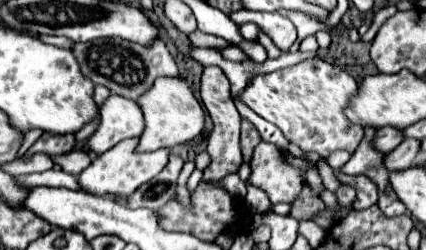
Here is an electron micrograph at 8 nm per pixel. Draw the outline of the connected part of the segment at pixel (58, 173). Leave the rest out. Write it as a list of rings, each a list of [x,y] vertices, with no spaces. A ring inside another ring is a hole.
[[[50,169],[44,173],[36,173],[36,175],[20,175],[16,177],[20,185],[46,185],[46,187],[66,187],[72,191],[82,191],[82,187],[78,187],[78,179],[70,173],[64,173],[62,169]]]

